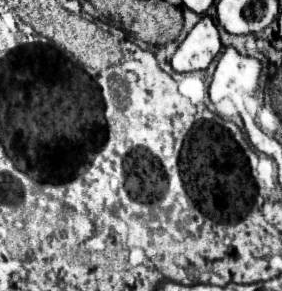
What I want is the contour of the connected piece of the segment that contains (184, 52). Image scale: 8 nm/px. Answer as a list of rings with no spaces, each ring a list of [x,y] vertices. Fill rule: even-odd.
[[[204,15],[172,55],[172,69],[178,73],[208,69],[212,59],[220,53],[220,47],[218,29],[214,21]]]

